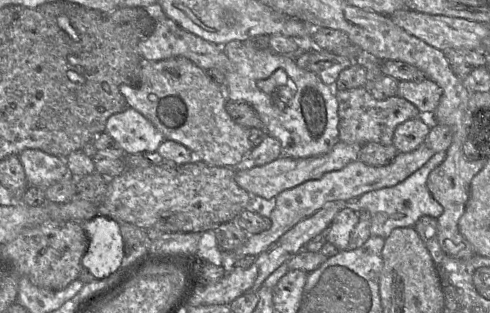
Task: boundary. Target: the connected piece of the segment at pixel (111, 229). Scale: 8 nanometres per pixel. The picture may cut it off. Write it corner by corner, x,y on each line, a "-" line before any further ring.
97,215
81,222
88,246
82,258
82,267
96,278
105,278
116,272
124,257
124,242
120,222

